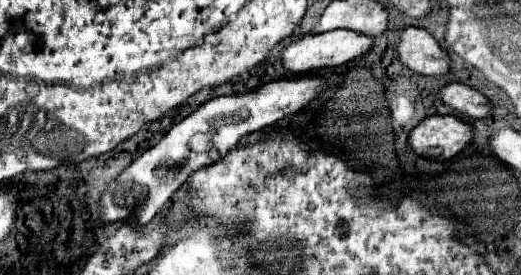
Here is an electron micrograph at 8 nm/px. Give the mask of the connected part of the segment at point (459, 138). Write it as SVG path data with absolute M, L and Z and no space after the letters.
M453 115L425 117L409 133L409 147L415 155L447 161L461 153L473 139L471 127Z

